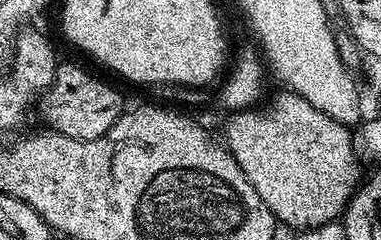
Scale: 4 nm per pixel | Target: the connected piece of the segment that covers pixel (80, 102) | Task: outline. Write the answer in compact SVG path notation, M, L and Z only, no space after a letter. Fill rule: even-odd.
M59 64L58 74L49 89L42 94L36 109L42 112L44 120L50 124L49 128L56 133L63 133L65 137L91 141L100 139L120 119L124 112L122 97L106 81L93 77L86 69L78 65Z

